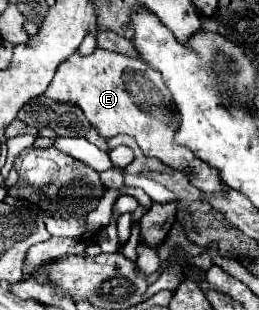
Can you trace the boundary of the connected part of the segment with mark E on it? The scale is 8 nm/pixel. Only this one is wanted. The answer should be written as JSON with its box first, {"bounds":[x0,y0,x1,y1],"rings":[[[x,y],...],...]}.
{"bounds":[44,49,224,193],"rings":[[[96,49],[88,57],[74,53],[56,69],[56,75],[44,95],[56,101],[74,101],[80,109],[84,109],[86,119],[100,131],[100,135],[108,139],[120,133],[130,135],[146,157],[156,157],[168,167],[184,171],[188,181],[202,193],[224,193],[224,181],[218,169],[210,167],[190,149],[174,141],[180,127],[176,103],[160,73],[144,61],[106,49]]]}

